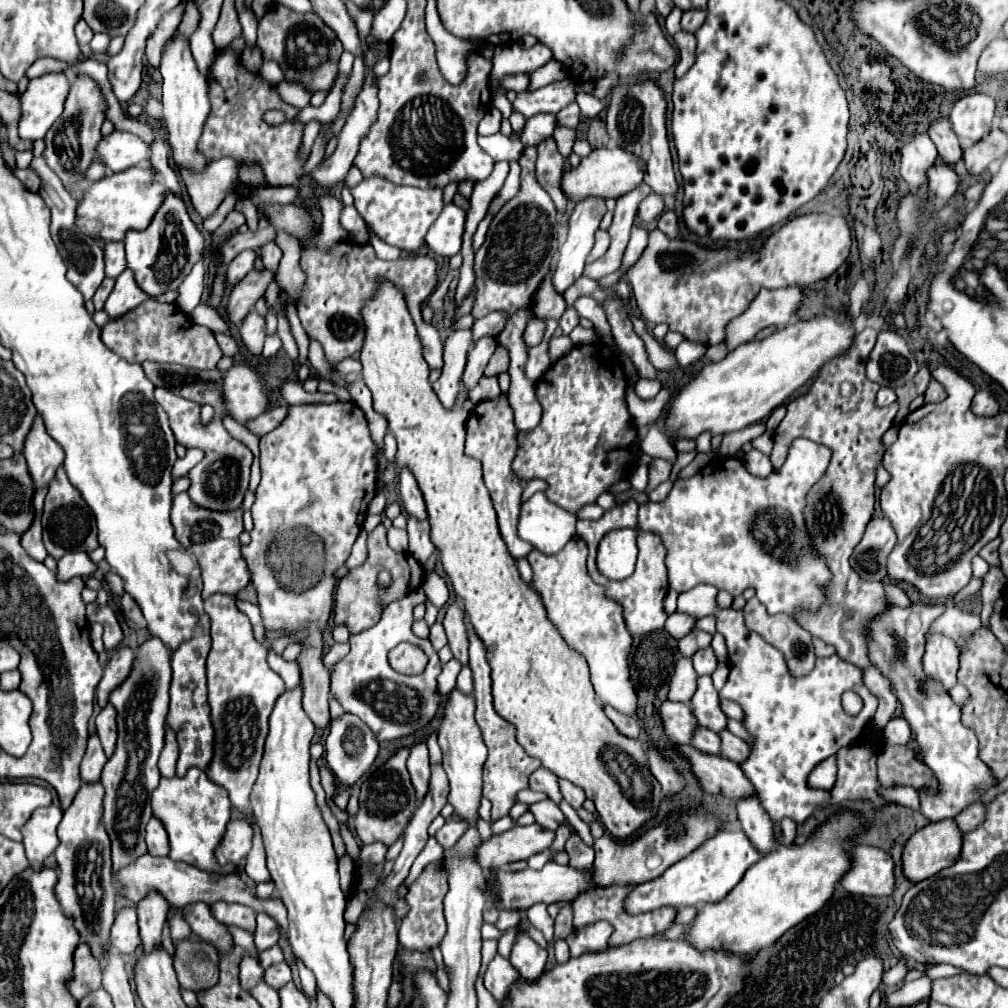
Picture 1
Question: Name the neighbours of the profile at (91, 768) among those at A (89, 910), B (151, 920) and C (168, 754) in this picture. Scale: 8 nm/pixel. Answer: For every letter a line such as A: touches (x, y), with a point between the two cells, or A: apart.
A: touches (90, 783)
B: apart
C: apart

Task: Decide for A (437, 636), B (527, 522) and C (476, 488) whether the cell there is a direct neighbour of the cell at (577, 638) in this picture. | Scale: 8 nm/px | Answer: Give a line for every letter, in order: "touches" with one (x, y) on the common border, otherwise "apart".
A: apart
B: touches (555, 552)
C: touches (568, 644)

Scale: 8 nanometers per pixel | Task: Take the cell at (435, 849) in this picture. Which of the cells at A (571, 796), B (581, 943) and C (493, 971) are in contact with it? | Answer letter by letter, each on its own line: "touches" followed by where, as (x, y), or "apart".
A: apart
B: apart
C: apart

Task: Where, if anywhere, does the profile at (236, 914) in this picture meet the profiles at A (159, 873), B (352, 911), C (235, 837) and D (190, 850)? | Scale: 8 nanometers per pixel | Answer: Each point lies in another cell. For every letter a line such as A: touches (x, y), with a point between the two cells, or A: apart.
A: touches (234, 903)
B: apart
C: apart
D: apart

